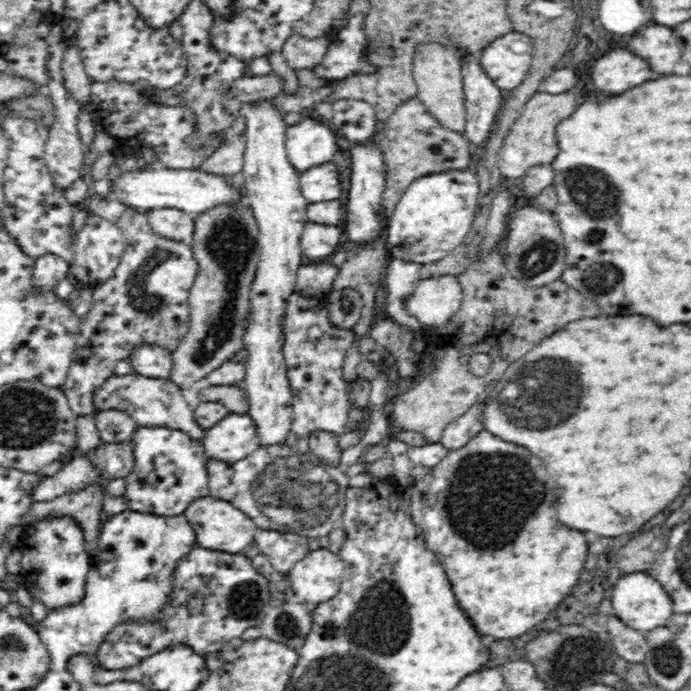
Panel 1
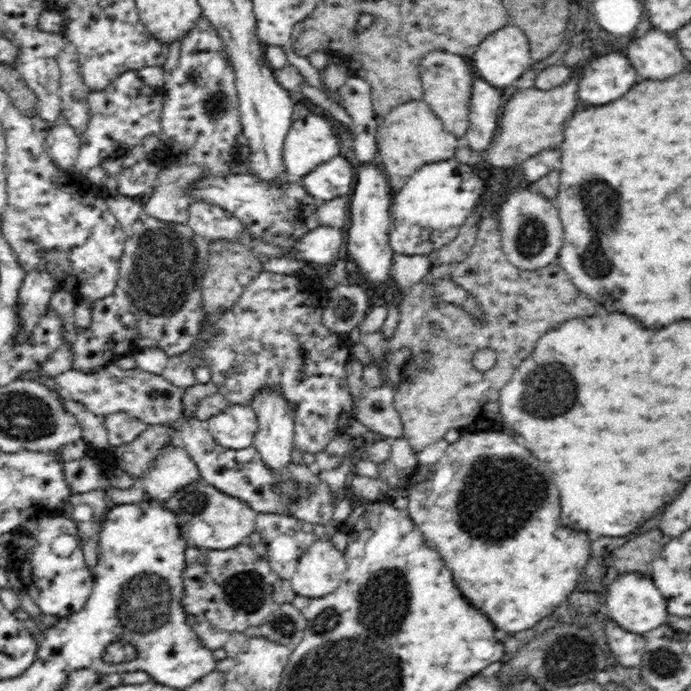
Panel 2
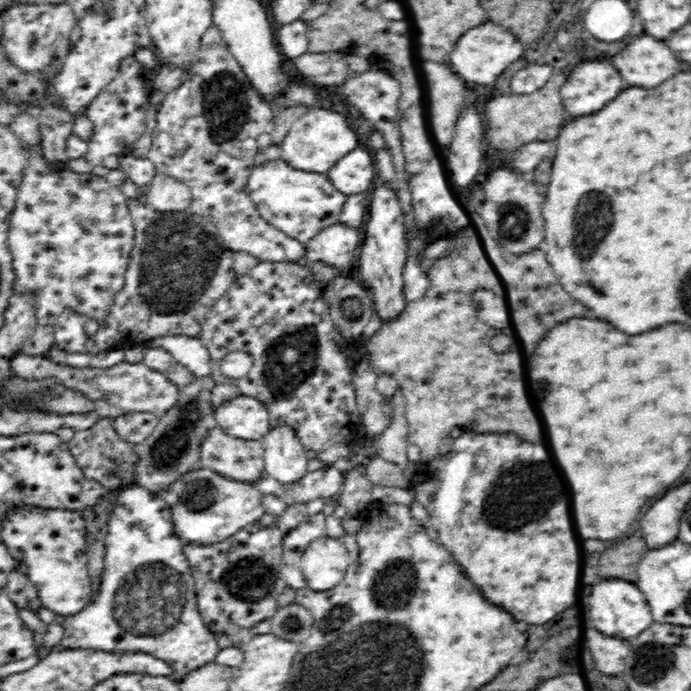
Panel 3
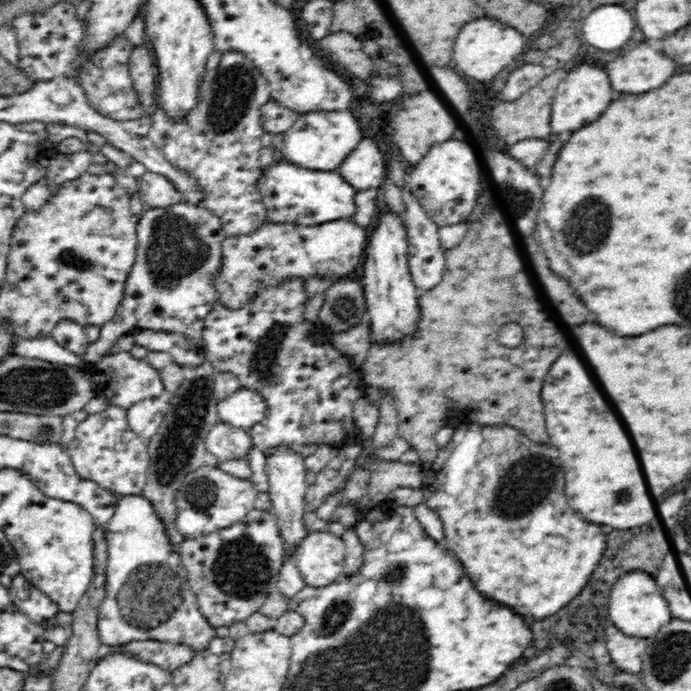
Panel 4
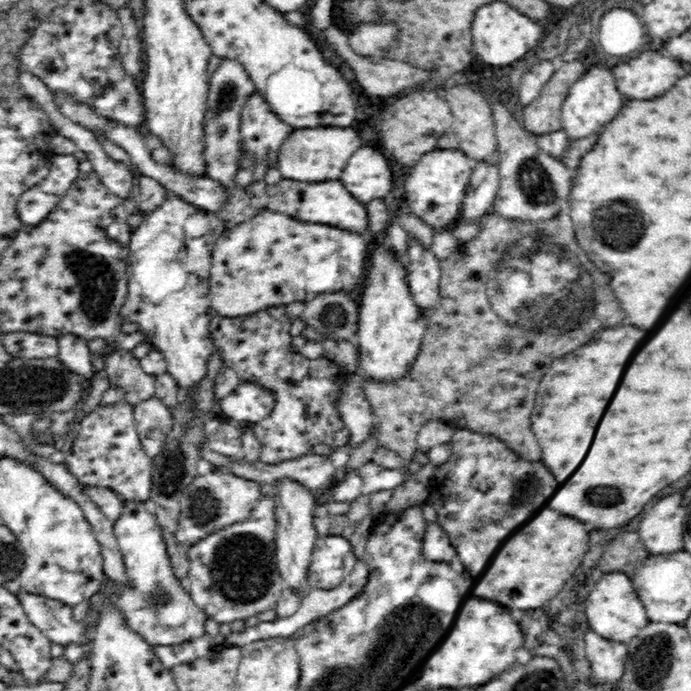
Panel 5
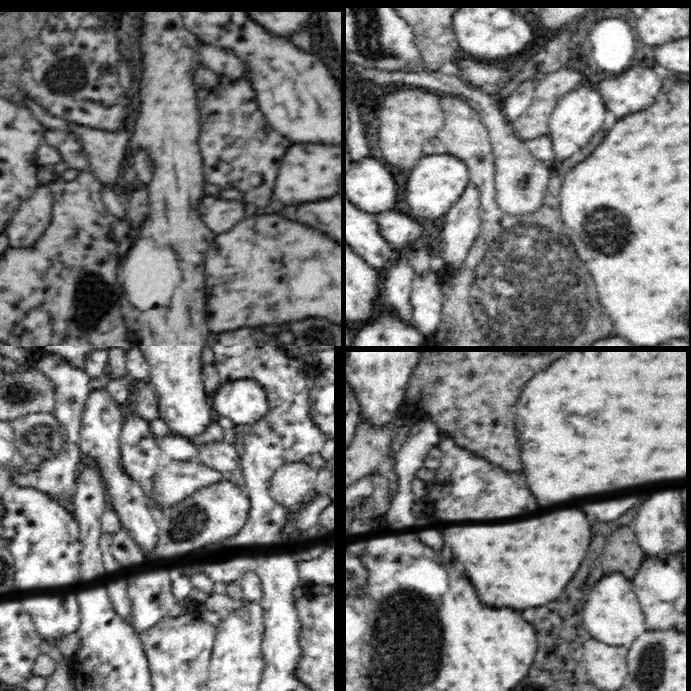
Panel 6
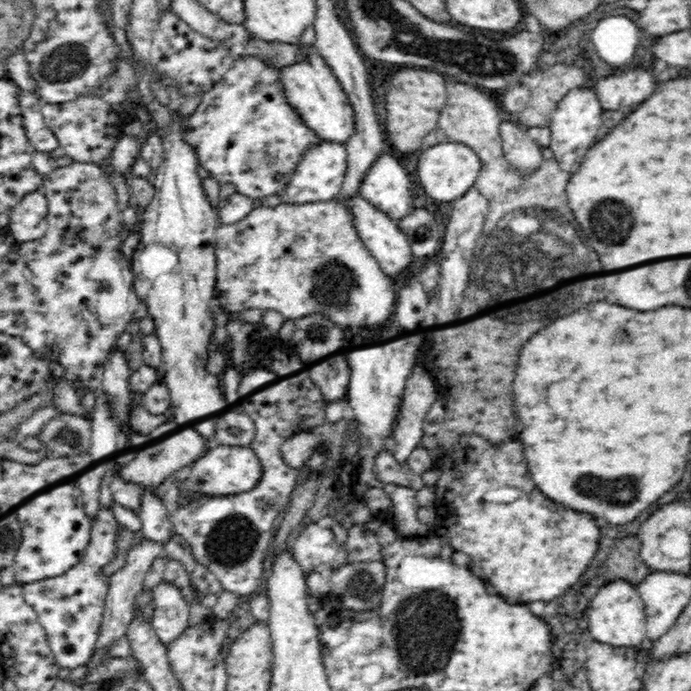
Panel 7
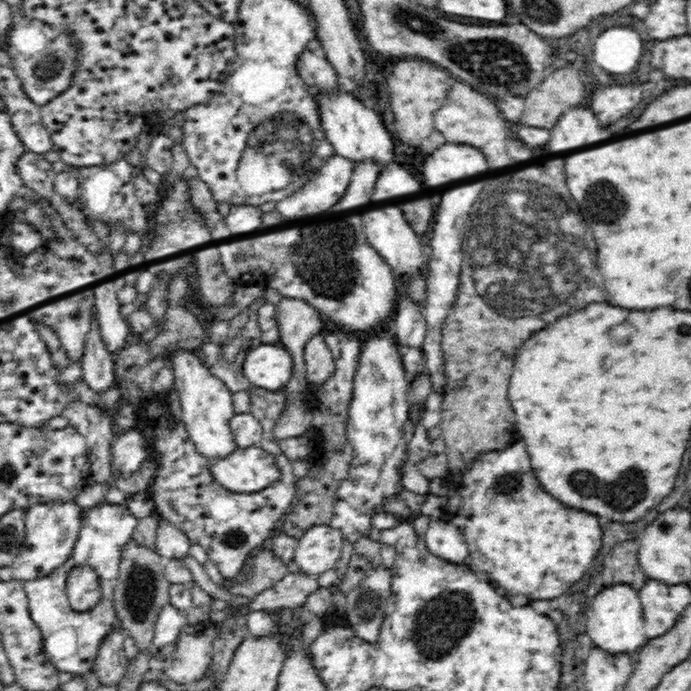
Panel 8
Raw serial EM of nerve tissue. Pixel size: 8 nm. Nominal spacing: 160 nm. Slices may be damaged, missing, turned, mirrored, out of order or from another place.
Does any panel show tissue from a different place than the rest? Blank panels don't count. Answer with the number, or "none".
none

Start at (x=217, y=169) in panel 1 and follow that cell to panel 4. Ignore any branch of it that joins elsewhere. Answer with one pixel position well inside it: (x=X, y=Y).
(x=157, y=192)

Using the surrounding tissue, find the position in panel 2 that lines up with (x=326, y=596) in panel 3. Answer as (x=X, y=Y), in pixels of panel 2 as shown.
(x=318, y=598)

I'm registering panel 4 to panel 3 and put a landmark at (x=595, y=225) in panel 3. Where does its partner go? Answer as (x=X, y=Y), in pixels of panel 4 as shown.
(x=592, y=230)

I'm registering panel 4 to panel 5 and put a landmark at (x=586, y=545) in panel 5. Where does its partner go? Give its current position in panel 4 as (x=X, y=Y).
(x=605, y=546)

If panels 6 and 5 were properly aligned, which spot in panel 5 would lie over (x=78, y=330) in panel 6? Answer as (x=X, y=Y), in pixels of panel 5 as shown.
(x=85, y=312)

